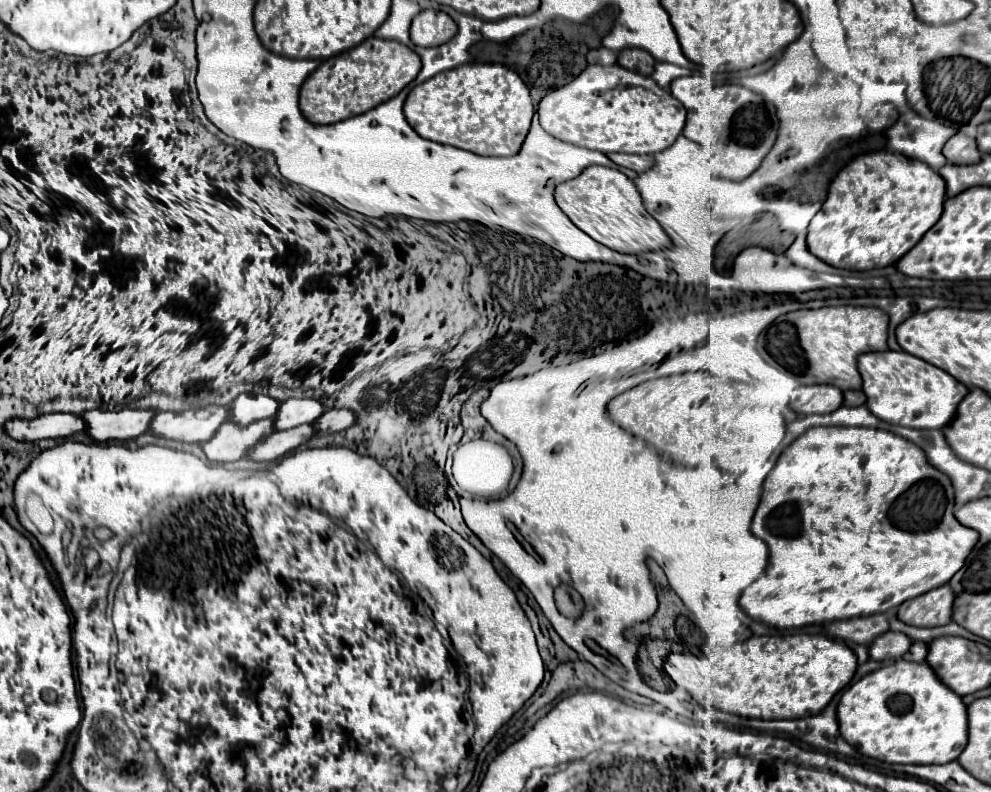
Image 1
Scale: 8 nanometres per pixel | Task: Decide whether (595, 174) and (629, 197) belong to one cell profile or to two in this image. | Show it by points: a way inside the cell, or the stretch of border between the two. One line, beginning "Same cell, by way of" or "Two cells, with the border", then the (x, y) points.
Same cell, by way of (618, 176)

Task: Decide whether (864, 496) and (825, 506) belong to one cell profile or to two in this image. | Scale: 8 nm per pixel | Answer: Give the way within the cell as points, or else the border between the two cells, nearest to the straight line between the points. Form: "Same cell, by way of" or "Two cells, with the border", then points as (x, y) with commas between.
Same cell, by way of (840, 493)

